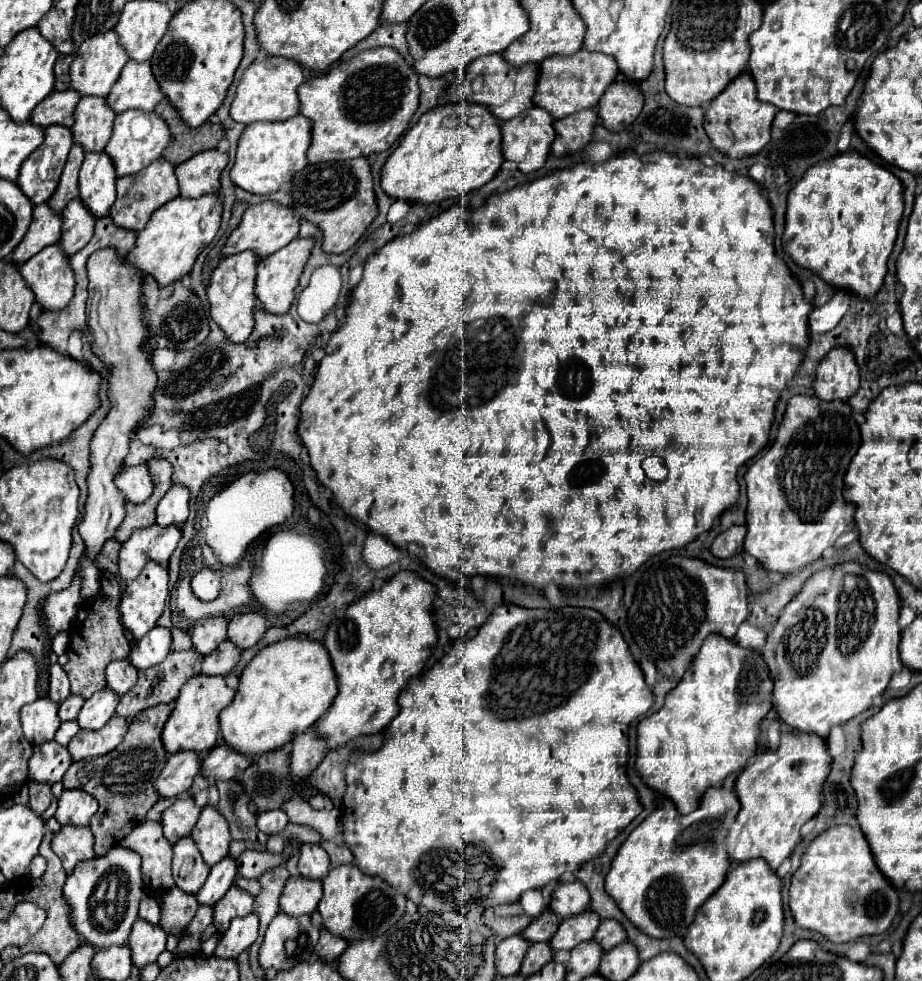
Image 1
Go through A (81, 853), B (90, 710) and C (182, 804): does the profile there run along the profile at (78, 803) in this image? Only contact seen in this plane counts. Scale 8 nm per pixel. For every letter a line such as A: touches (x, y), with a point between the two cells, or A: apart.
A: touches (75, 825)
B: apart
C: apart

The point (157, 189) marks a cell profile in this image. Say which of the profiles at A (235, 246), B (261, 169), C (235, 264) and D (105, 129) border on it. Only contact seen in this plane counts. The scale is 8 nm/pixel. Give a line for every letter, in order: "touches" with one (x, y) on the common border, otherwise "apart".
A: apart
B: apart
C: apart
D: apart

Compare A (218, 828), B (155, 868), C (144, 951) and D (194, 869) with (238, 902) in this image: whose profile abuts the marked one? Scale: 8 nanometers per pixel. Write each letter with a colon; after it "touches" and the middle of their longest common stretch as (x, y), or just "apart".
A: apart
B: apart
C: apart
D: apart

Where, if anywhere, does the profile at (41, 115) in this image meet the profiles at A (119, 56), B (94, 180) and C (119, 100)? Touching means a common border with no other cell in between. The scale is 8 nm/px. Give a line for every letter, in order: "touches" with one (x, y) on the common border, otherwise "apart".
A: touches (76, 90)
B: apart
C: apart

